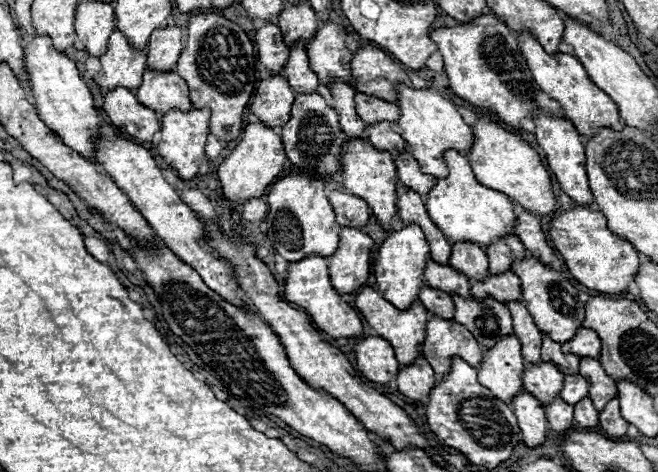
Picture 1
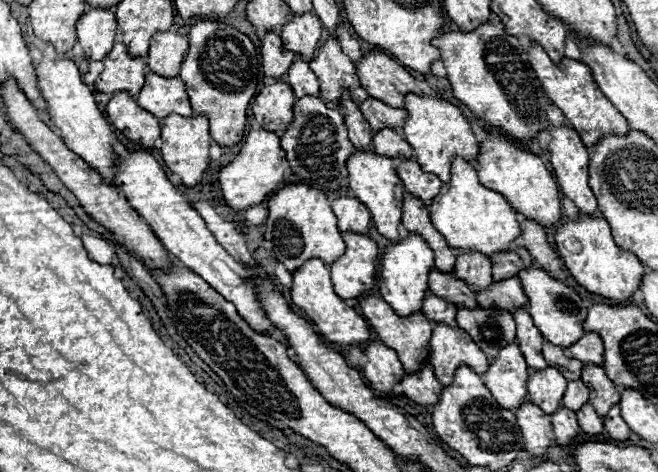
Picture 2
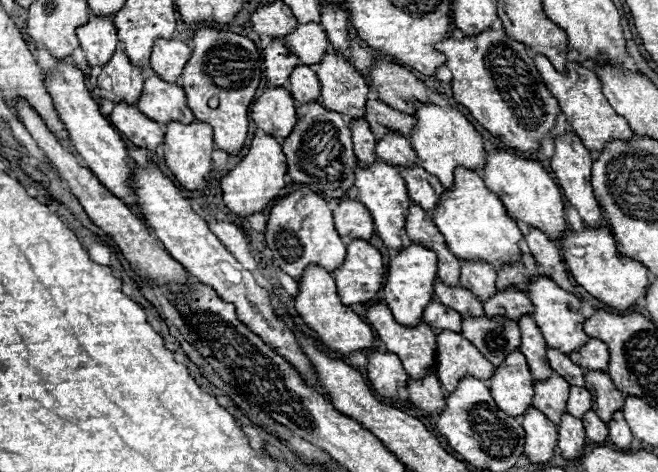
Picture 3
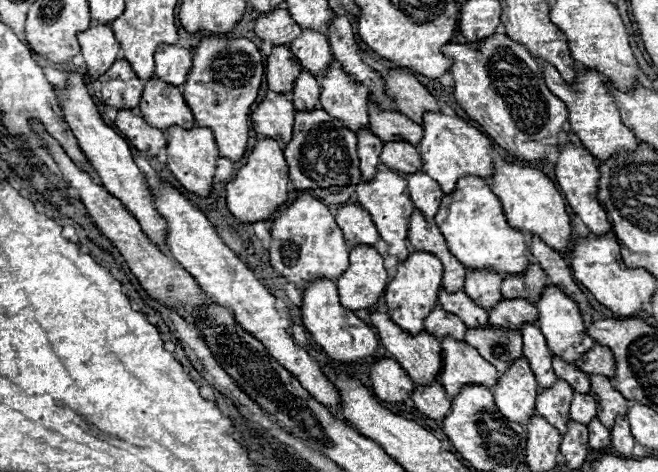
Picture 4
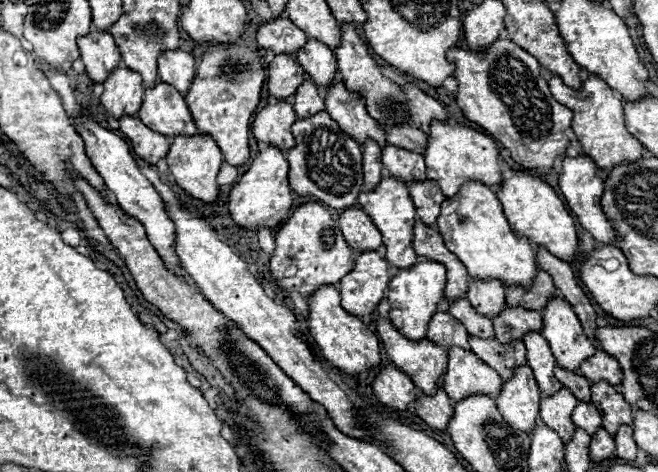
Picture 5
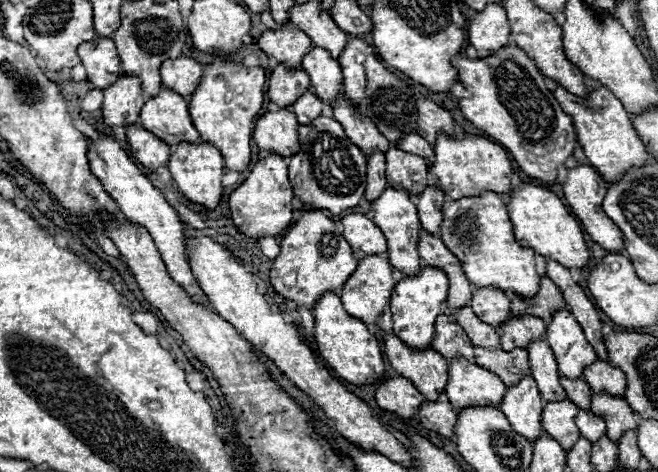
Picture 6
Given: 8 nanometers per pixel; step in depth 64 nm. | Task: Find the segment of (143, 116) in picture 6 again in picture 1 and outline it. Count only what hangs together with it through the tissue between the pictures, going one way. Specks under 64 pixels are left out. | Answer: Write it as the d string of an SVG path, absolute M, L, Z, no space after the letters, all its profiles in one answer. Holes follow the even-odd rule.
M146 70L142 86L136 90L136 98L142 106L152 108L156 114L166 114L168 110L188 112L192 108L188 86L174 72Z

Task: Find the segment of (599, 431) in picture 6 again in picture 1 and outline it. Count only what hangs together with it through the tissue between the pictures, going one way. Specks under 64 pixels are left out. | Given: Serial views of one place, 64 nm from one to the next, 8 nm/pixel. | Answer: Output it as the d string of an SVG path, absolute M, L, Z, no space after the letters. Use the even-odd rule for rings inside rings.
M580 374L566 376L560 396L562 396L562 400L566 400L566 404L570 404L570 406L578 404L578 400L582 400L582 398L588 396L588 384L586 384L586 380L584 380Z

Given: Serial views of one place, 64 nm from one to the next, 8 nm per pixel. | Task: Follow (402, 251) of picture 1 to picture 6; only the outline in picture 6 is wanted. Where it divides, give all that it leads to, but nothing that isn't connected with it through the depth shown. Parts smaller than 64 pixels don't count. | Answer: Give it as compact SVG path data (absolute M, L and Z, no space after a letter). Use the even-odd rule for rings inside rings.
M424 266L418 276L400 280L390 298L394 334L406 346L410 346L414 350L430 348L430 344L434 340L434 322L436 322L436 316L440 314L440 306L446 300L446 296L448 296L448 278L438 268Z

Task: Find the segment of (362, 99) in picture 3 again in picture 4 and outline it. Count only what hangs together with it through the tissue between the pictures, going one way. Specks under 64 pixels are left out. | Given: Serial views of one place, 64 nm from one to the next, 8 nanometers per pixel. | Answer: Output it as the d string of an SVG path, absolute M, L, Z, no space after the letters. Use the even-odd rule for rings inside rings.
M332 64L322 76L320 104L330 116L338 116L346 128L358 132L358 128L370 130L368 114L368 86L354 84L352 78Z

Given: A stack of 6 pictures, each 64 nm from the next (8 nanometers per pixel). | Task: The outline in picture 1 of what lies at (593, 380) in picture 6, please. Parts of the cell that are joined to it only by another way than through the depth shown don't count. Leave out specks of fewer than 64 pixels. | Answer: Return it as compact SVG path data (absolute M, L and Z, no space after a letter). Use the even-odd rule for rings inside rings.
M580 328L578 334L570 342L562 344L562 352L576 354L578 358L594 358L594 360L598 360L600 348L602 346L600 346L598 334L594 330L586 330L586 328Z

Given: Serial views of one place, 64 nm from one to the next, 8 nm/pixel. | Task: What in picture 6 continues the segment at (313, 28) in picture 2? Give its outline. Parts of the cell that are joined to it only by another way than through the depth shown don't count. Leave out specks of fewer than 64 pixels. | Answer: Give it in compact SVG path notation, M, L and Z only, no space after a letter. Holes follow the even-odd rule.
M314 46L310 54L304 56L302 70L310 76L314 94L324 102L332 104L342 94L342 70L336 60L324 48Z

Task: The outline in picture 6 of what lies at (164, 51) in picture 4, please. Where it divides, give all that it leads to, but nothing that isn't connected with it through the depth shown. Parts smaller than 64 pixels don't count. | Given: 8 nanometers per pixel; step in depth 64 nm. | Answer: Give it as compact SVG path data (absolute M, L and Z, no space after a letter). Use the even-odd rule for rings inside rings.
M180 56L176 60L166 60L160 68L160 74L166 88L174 88L174 92L180 96L190 98L198 88L198 80L202 78L202 66L192 58Z

